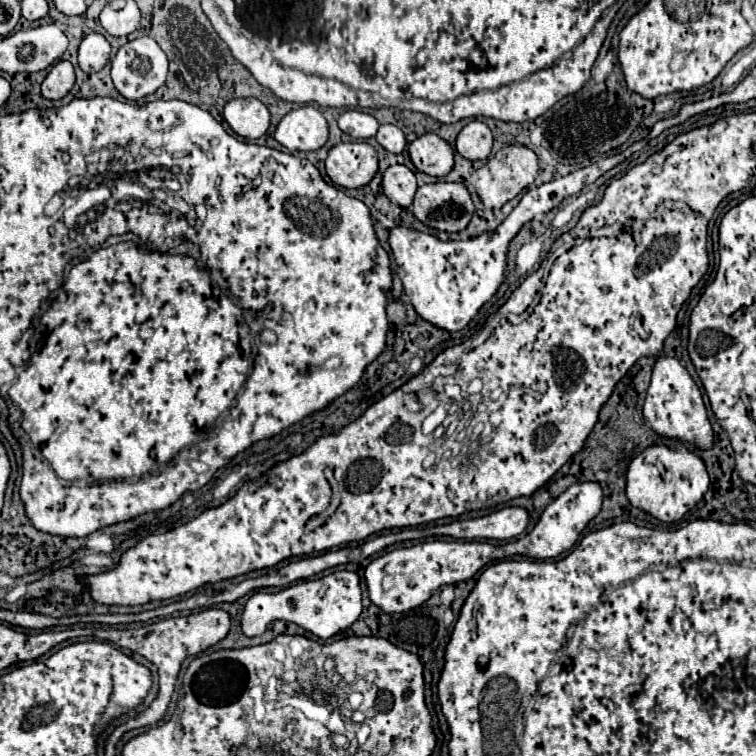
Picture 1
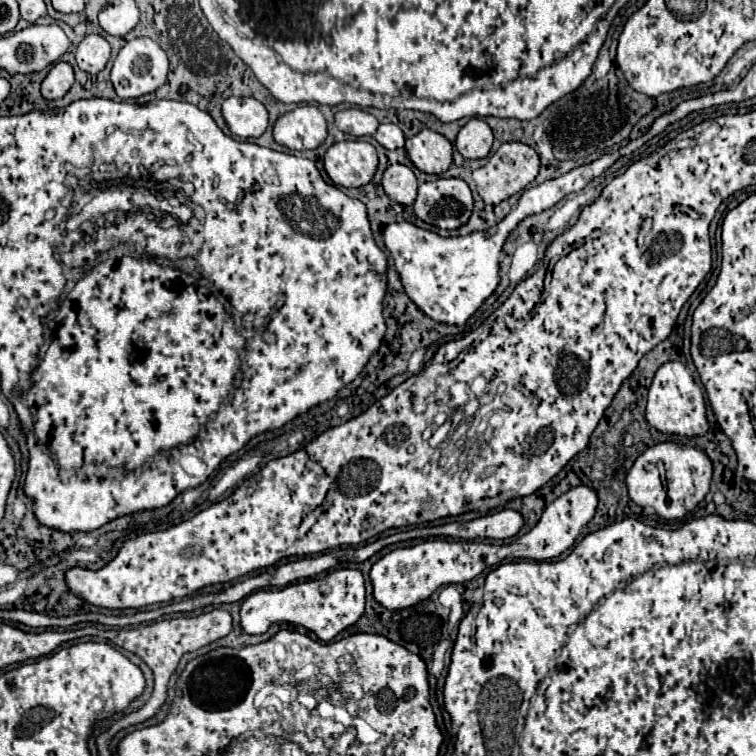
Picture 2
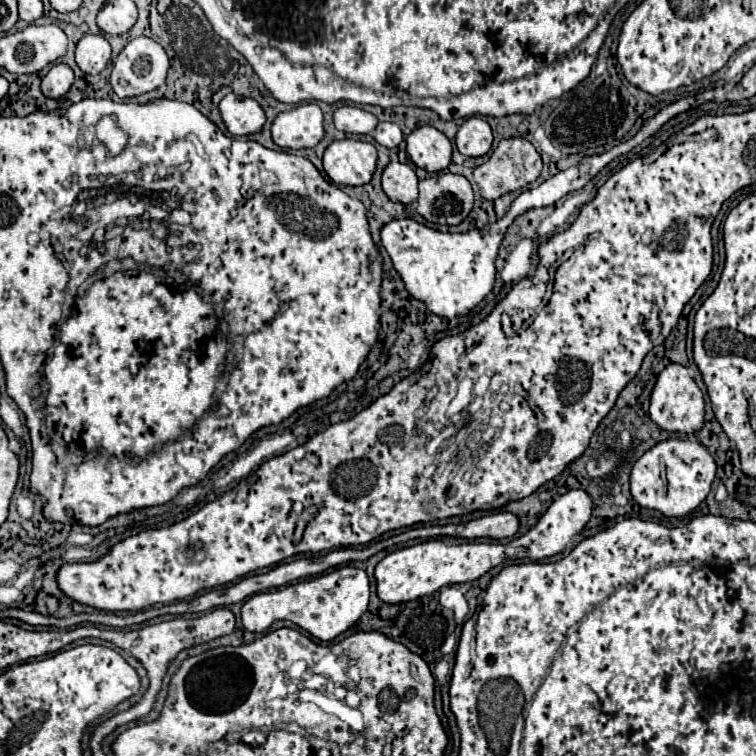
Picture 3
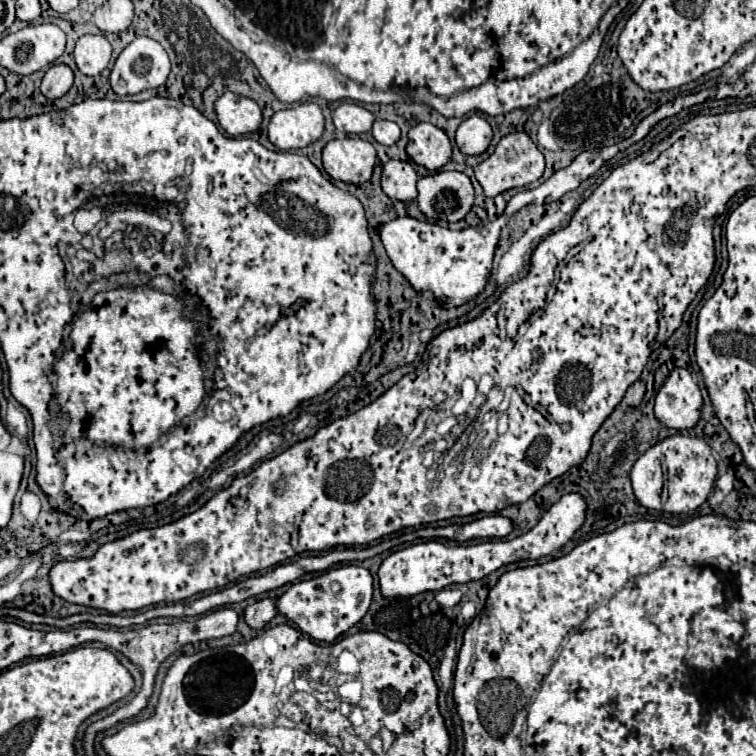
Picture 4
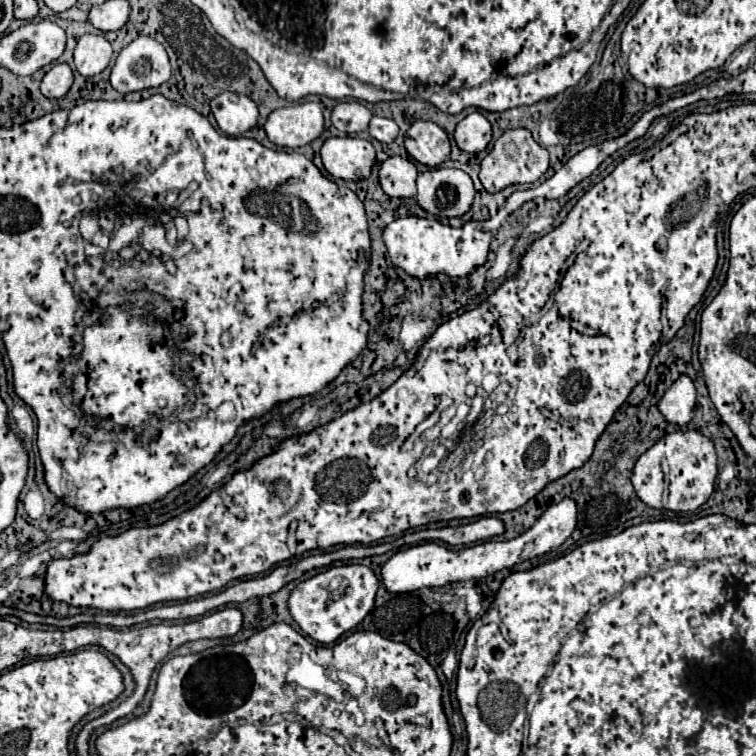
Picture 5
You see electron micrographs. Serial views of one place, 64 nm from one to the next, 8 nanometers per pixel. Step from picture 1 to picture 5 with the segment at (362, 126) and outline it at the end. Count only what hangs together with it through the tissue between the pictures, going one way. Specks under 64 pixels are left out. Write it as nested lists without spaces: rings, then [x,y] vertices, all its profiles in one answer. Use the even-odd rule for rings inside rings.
[[[340,102],[332,110],[332,124],[340,132],[348,132],[348,134],[358,134],[368,130],[370,118],[372,112],[360,102]]]

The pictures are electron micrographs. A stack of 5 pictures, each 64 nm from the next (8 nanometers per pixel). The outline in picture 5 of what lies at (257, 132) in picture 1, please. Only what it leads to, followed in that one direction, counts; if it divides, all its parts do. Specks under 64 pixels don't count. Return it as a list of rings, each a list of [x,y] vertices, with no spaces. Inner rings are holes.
[[[222,92],[210,102],[210,108],[220,130],[230,136],[240,136],[258,124],[258,108],[244,94]]]

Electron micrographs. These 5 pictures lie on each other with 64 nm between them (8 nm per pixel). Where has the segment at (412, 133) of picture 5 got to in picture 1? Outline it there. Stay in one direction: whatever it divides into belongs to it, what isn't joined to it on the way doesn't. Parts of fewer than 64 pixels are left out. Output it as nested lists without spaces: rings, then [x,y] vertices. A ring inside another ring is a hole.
[[[424,134],[408,144],[412,164],[434,178],[444,178],[454,166],[454,150],[436,134]]]

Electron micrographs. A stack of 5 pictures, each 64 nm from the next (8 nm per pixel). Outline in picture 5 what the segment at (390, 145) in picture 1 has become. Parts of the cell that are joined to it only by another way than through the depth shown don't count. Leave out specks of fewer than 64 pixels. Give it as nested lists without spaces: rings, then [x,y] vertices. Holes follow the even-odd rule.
[[[374,116],[370,120],[370,134],[384,144],[390,144],[396,140],[398,136],[398,124],[390,118],[382,118],[382,116]]]

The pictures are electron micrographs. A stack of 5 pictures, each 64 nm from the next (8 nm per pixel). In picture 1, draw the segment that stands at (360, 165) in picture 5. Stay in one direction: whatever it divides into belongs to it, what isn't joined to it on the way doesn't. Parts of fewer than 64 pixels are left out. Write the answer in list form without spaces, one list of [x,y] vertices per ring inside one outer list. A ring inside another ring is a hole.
[[[368,142],[336,144],[326,158],[326,174],[342,188],[362,188],[378,172],[378,154]]]

